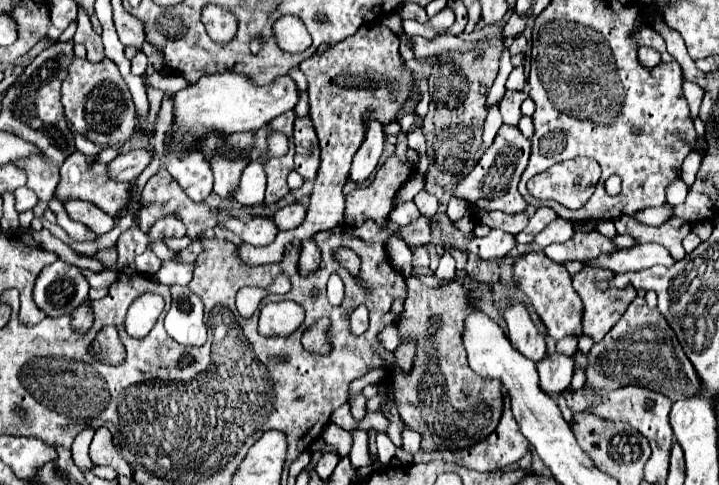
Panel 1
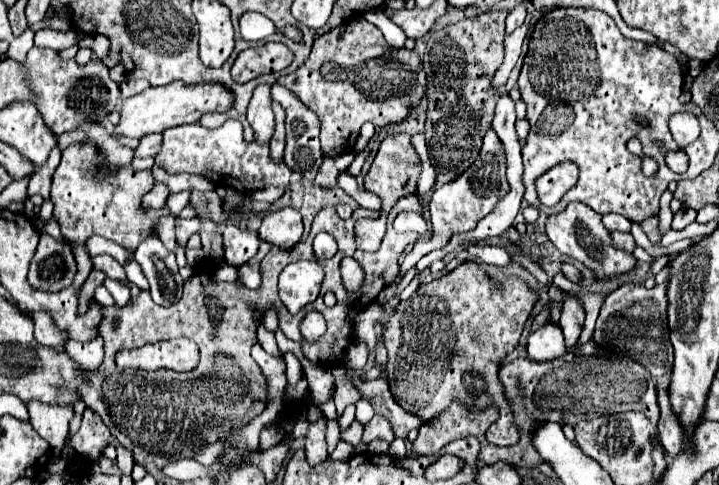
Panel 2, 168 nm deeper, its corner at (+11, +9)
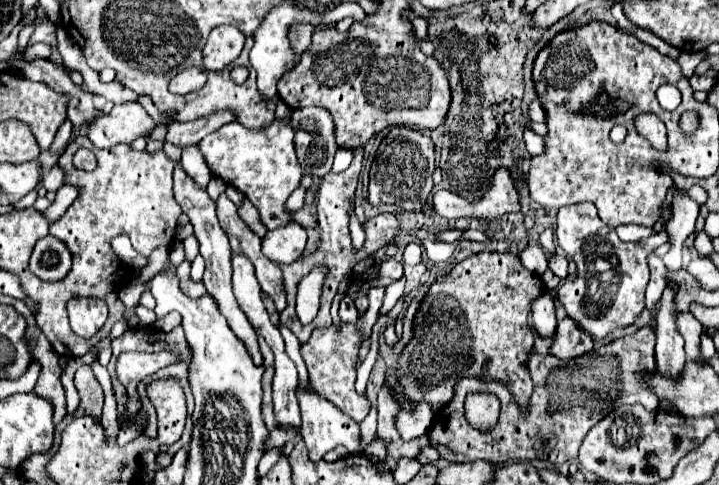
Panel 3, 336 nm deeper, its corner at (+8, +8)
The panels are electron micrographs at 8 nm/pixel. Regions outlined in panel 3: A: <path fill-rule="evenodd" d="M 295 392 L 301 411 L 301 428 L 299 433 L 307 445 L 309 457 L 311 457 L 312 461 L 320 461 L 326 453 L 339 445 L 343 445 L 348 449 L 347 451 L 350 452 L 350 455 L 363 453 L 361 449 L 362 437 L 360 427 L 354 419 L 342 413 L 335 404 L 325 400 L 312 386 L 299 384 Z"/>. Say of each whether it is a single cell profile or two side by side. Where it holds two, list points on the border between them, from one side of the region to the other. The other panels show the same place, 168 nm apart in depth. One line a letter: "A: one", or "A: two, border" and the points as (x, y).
A: one

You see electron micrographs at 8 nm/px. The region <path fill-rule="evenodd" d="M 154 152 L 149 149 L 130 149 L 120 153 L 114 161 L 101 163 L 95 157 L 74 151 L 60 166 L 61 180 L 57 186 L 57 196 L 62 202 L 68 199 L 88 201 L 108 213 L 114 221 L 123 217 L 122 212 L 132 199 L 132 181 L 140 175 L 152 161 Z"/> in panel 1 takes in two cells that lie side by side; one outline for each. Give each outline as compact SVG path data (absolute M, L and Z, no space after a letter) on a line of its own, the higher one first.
M130 149L120 153L114 161L107 164L109 176L121 183L131 183L152 161L154 152L149 149Z
M77 150L67 157L60 166L60 174L61 180L57 186L56 194L62 202L68 199L80 199L94 203L102 211L108 213L114 221L123 217L122 212L132 199L132 182L121 183L121 181L113 180L113 177L109 176L107 163L101 163L94 156L86 156Z

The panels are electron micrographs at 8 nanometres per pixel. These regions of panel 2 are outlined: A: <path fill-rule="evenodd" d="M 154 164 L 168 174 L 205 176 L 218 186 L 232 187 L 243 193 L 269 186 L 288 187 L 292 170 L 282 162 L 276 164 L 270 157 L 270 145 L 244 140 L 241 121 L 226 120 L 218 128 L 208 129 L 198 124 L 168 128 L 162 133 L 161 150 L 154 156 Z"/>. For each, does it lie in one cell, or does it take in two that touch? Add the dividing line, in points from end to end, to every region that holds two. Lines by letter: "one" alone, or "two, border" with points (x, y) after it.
A: one

